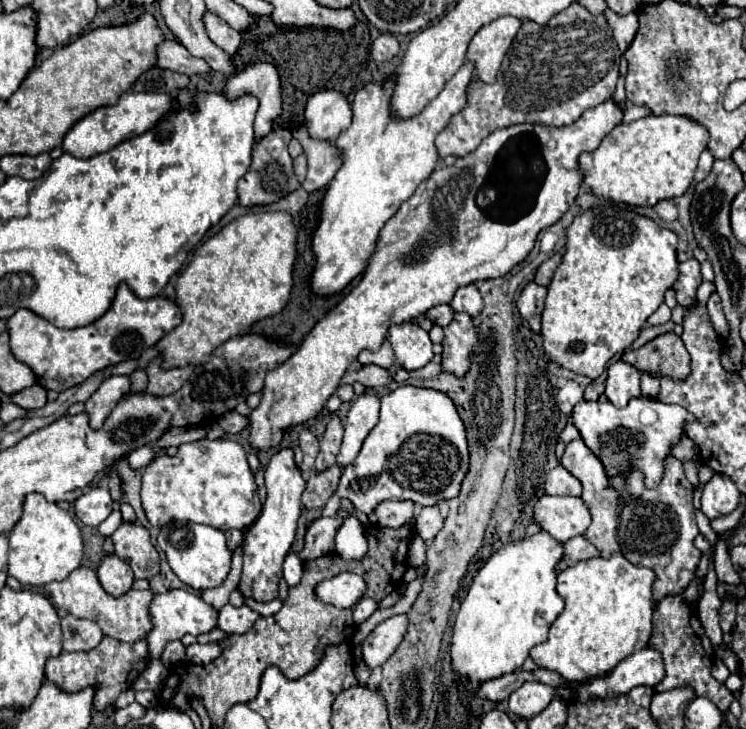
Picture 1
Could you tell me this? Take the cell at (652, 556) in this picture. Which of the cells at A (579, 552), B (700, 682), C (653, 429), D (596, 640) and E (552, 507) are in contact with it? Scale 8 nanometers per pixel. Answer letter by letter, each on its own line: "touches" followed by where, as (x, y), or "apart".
A: touches (593, 544)
B: touches (665, 596)
C: touches (625, 470)
D: touches (636, 564)
E: touches (589, 513)

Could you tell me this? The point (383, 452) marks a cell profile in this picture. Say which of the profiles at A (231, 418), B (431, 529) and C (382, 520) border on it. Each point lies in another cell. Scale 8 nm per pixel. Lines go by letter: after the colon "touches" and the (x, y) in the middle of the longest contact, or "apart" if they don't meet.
A: apart
B: touches (427, 506)
C: touches (392, 500)

